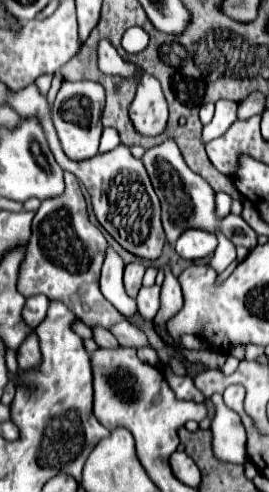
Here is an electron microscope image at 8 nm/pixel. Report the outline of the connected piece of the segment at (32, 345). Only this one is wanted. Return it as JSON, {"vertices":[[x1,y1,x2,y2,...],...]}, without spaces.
{"vertices":[[30,335,22,343,22,349,18,349,18,365,22,371,32,371,40,365,40,347,36,335]]}

